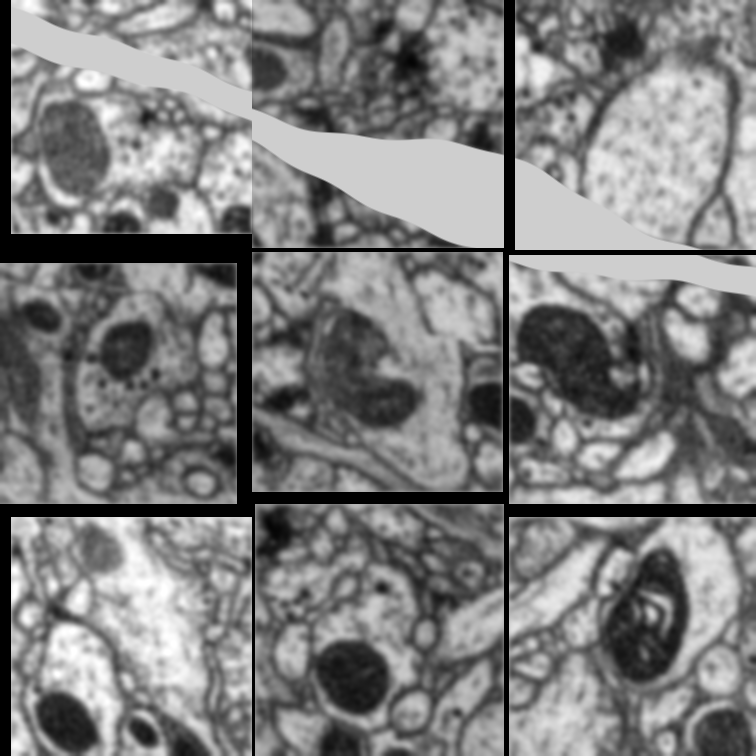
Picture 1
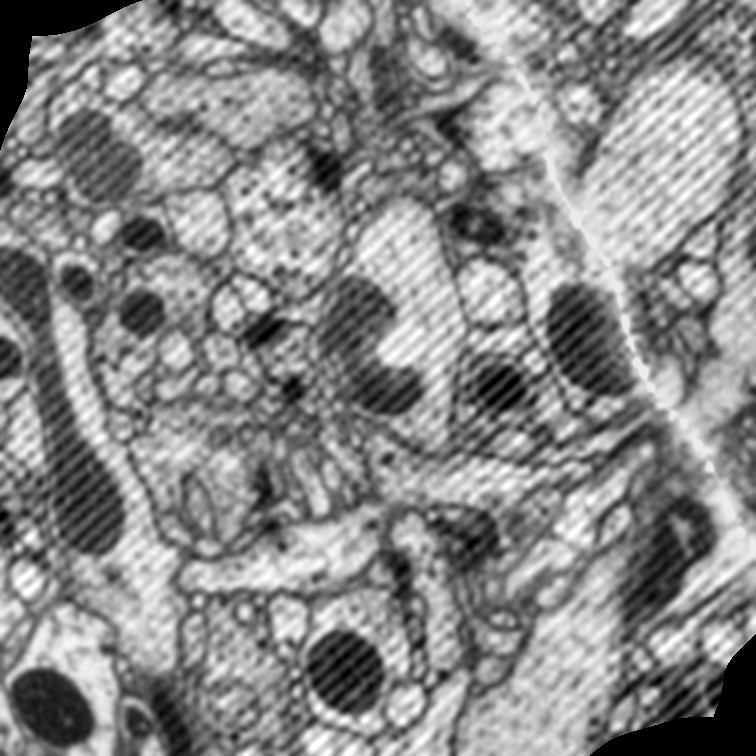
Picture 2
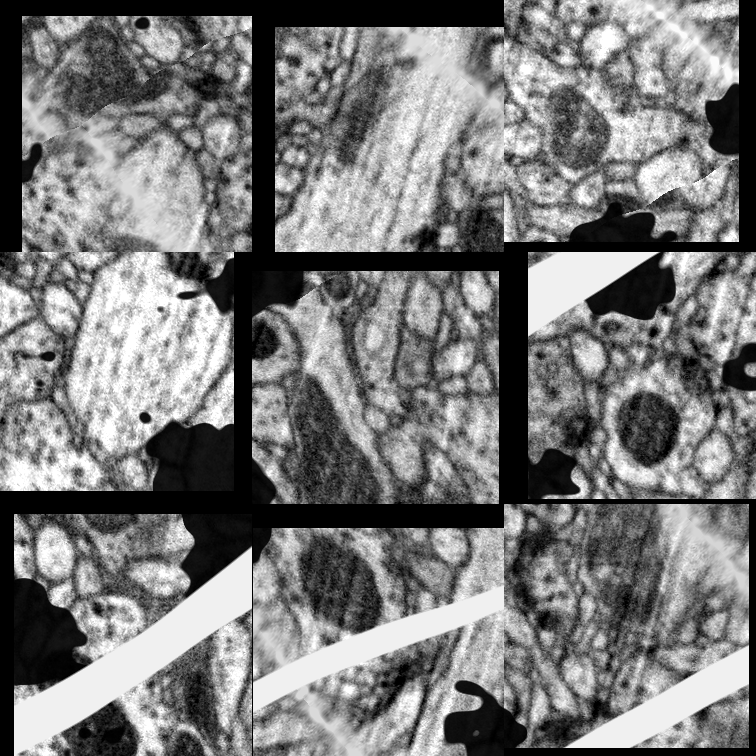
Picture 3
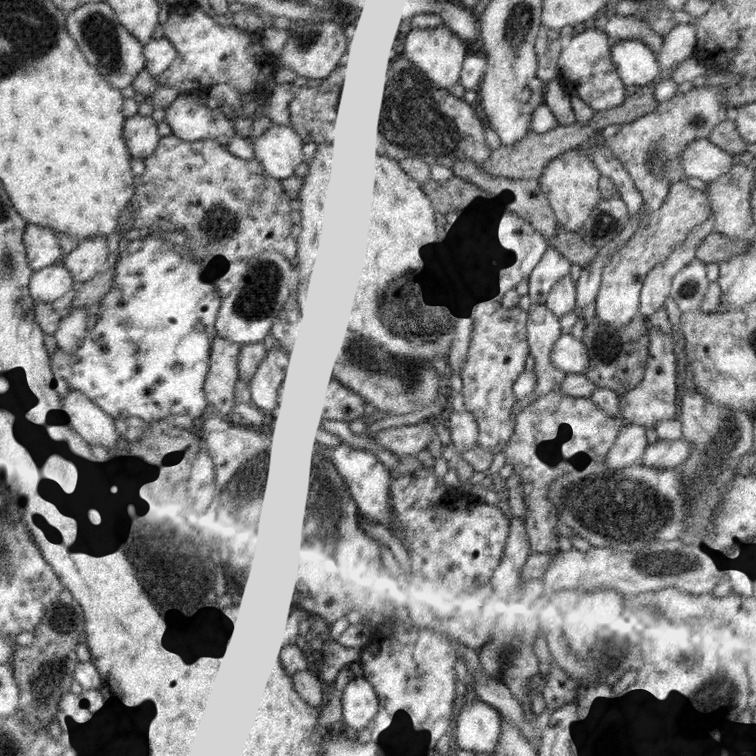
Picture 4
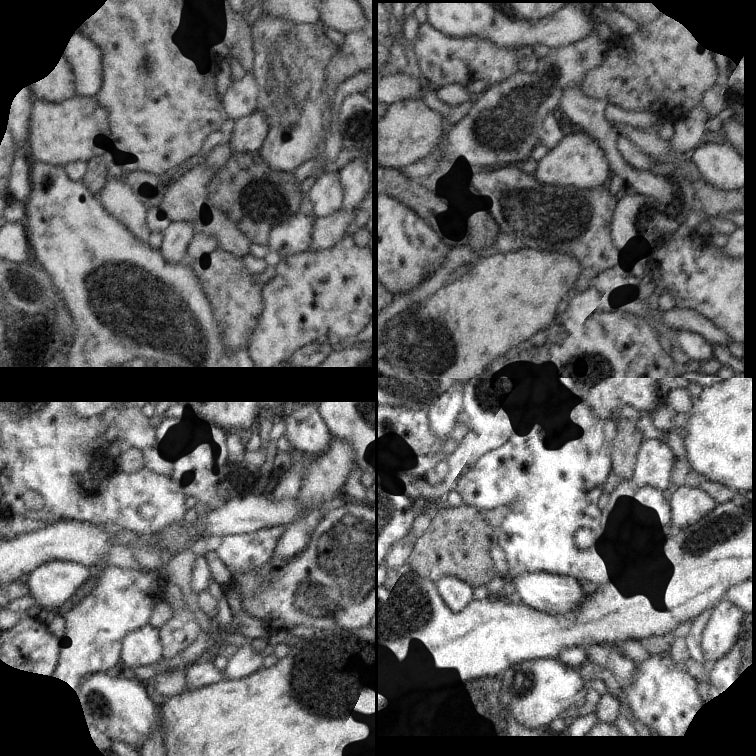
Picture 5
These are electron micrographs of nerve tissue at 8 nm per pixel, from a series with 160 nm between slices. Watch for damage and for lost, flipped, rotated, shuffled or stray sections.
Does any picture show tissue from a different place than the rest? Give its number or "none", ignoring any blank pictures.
none

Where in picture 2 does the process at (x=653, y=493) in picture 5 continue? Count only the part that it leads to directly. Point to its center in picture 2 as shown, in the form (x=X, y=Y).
(x=700, y=280)

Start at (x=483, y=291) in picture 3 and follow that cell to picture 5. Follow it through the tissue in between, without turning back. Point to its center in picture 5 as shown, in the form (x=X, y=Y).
(x=325, y=195)

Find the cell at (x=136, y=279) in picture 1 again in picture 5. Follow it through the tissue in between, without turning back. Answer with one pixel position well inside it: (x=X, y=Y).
(x=408, y=131)

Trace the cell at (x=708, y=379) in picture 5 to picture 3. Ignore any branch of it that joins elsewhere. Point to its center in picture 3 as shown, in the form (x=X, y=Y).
(x=61, y=311)

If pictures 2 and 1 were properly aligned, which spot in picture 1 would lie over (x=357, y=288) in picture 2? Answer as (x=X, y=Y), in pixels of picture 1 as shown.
(x=327, y=294)

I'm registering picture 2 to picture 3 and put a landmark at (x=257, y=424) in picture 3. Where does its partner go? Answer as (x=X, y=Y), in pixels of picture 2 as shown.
(x=9, y=445)

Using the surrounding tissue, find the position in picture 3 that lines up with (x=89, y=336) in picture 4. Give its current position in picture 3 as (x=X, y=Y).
(x=404, y=591)

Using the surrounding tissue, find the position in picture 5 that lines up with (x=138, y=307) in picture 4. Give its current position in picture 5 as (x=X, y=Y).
(x=582, y=468)

